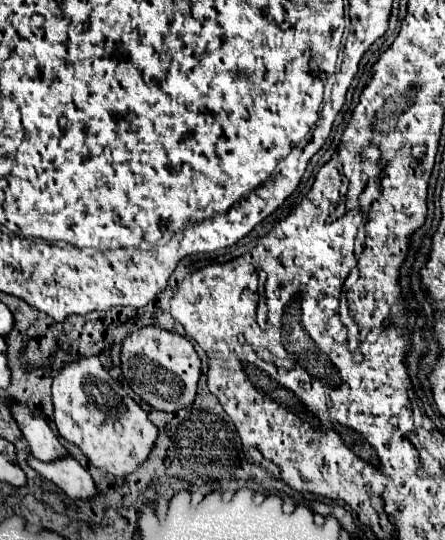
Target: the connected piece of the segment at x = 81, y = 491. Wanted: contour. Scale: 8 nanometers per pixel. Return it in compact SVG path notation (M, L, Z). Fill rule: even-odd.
M33 455L27 457L27 463L45 479L53 481L57 487L61 487L71 499L89 499L97 495L97 489L93 485L91 475L73 459L73 457L59 457L55 461L39 461Z

